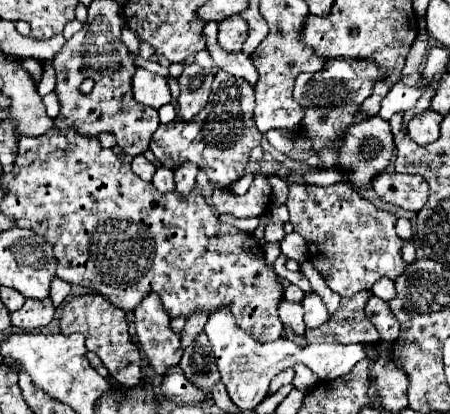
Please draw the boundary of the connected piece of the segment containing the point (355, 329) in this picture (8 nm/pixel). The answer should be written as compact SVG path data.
M360 291L354 297L342 299L336 313L318 329L306 329L304 337L292 335L284 331L284 337L290 341L304 345L312 341L328 341L328 343L378 343L378 331L364 315L364 303L370 297L370 291Z

